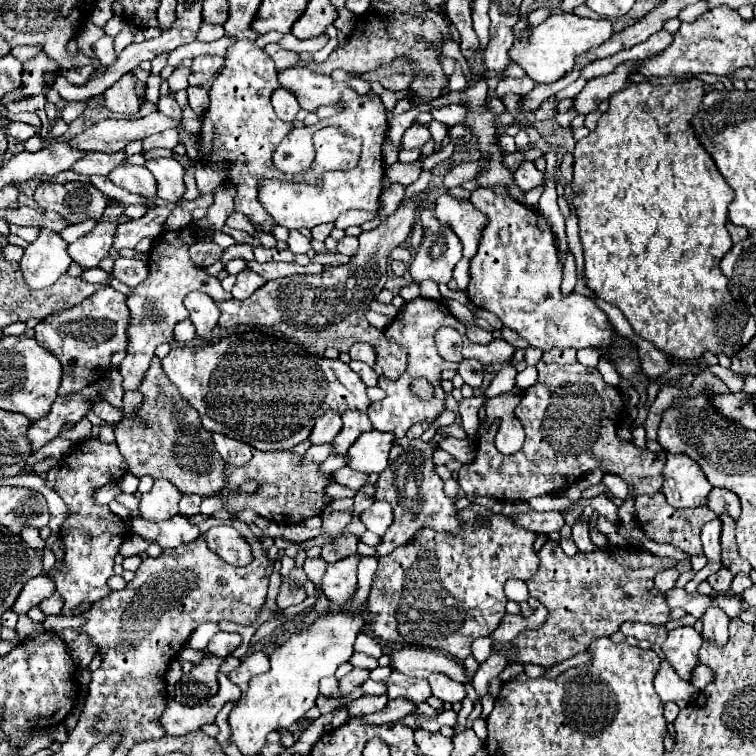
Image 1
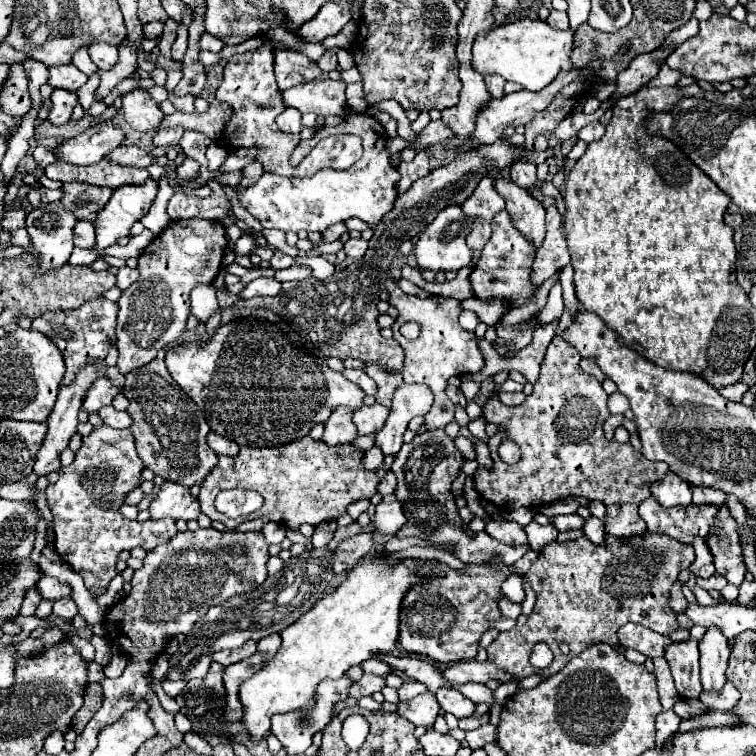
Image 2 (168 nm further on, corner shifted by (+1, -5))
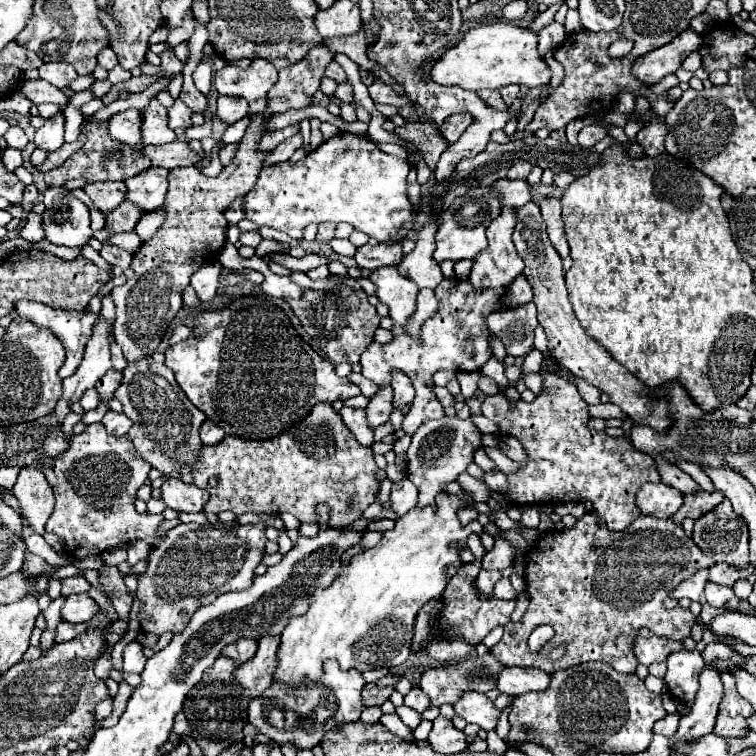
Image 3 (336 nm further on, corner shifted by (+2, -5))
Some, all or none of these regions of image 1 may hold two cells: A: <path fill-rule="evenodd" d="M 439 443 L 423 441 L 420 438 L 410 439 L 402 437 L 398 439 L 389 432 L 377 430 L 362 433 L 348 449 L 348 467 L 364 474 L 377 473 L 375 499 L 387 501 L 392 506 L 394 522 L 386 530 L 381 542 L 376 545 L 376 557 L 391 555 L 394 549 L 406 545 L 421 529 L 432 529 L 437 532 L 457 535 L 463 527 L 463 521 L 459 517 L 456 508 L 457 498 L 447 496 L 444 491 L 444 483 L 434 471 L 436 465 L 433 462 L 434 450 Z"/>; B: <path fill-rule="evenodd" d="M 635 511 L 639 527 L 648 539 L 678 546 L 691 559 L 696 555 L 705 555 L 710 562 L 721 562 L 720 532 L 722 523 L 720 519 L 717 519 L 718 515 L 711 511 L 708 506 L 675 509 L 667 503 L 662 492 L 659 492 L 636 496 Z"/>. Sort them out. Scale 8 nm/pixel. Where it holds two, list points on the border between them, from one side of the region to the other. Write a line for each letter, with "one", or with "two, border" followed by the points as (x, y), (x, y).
A: two, border (397, 438), (391, 444), (386, 467), (379, 474)
B: two, border (716, 519), (709, 520), (700, 530), (703, 554)

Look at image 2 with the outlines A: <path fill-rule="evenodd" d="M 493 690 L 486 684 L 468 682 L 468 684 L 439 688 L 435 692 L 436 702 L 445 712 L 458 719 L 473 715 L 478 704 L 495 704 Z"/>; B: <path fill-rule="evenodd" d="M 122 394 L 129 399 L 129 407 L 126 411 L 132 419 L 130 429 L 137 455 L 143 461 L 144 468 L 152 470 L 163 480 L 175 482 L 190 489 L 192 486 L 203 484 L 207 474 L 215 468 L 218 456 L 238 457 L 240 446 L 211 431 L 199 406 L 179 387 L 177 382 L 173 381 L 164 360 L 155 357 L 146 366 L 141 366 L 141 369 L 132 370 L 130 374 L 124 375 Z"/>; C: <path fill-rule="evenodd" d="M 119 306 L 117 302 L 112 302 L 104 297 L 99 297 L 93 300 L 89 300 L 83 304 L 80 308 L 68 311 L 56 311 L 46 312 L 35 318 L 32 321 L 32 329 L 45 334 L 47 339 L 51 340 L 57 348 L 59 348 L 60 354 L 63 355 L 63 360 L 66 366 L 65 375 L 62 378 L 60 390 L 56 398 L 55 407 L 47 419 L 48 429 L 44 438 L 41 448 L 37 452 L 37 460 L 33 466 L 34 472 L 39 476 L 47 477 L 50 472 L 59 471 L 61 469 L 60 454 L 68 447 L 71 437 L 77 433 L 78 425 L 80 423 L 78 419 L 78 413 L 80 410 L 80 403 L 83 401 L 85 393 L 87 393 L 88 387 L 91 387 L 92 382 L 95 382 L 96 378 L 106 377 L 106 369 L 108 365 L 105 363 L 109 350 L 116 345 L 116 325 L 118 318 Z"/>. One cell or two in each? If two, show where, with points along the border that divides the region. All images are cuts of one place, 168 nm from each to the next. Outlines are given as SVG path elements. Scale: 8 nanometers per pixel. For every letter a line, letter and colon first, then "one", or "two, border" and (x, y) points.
A: two, border (454, 688), (462, 692), (475, 705)
B: two, border (211, 431), (206, 436), (206, 443), (218, 455)
C: two, border (103, 361), (97, 360), (88, 364), (78, 373), (73, 382), (62, 386)

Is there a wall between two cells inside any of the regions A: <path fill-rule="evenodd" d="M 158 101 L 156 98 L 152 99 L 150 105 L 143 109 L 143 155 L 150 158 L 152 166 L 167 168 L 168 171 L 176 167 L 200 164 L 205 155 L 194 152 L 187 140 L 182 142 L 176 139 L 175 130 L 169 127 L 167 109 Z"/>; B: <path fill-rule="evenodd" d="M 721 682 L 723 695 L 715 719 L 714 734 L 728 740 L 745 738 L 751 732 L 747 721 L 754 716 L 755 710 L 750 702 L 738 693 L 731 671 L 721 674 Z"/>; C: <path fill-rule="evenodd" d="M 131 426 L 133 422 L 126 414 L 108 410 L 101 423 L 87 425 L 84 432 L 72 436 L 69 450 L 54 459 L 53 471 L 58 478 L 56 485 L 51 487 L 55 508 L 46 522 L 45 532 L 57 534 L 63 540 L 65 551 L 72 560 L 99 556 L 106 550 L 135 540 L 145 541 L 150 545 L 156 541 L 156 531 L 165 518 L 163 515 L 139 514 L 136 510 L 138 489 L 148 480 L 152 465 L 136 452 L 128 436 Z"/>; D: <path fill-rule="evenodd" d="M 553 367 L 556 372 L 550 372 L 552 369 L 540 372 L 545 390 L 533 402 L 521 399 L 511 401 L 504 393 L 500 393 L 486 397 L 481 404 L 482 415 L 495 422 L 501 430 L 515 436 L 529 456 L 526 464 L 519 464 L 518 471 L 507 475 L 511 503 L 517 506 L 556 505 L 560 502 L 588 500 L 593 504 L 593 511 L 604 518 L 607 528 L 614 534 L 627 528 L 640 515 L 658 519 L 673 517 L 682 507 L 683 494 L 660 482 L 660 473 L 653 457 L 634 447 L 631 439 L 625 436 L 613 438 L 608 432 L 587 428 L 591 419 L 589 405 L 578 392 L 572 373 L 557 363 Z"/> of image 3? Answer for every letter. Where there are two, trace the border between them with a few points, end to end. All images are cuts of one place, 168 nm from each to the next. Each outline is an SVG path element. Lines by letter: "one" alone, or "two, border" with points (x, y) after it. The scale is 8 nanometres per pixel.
A: two, border (176, 140), (160, 145), (149, 144), (145, 146)
B: one
C: two, border (101, 422), (105, 429), (114, 436), (127, 435)
D: two, border (659, 482), (645, 482), (636, 491), (634, 505), (641, 514)

